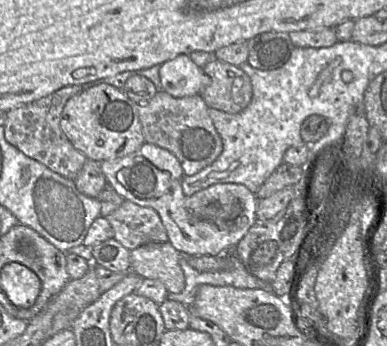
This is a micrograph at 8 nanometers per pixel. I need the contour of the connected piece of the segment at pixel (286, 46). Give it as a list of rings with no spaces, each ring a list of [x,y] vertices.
[[[269,31],[248,40],[247,62],[254,68],[274,70],[286,63],[294,45],[288,32]]]

